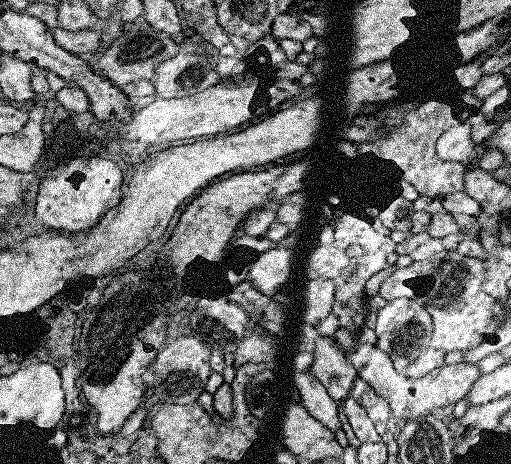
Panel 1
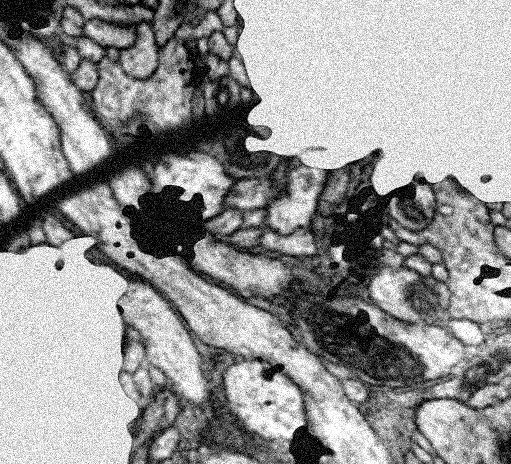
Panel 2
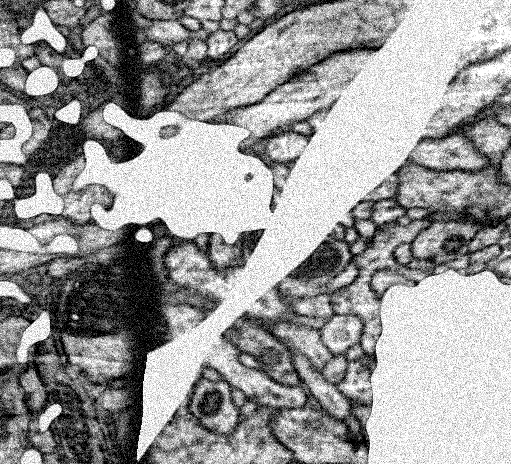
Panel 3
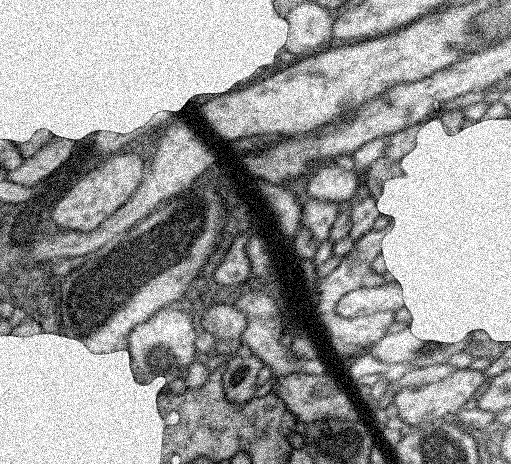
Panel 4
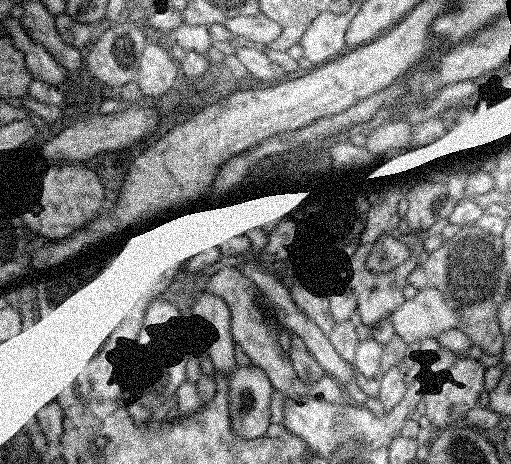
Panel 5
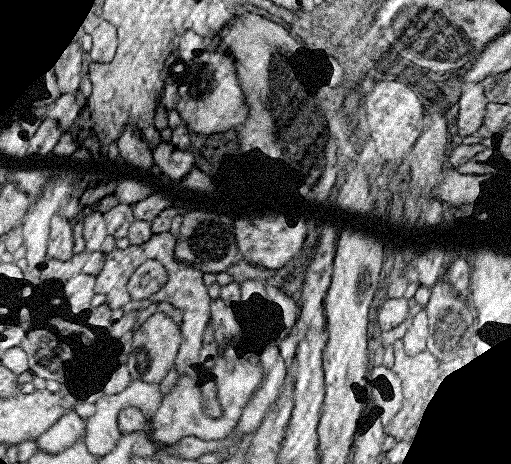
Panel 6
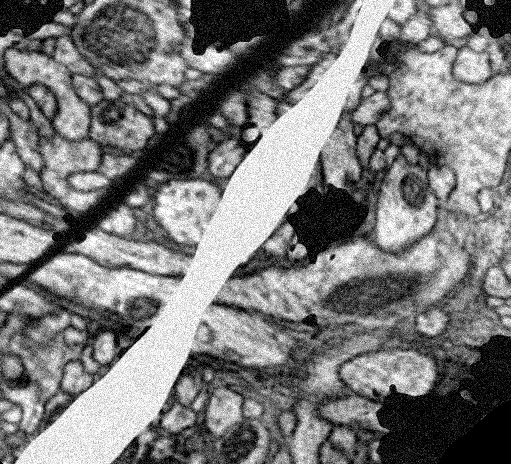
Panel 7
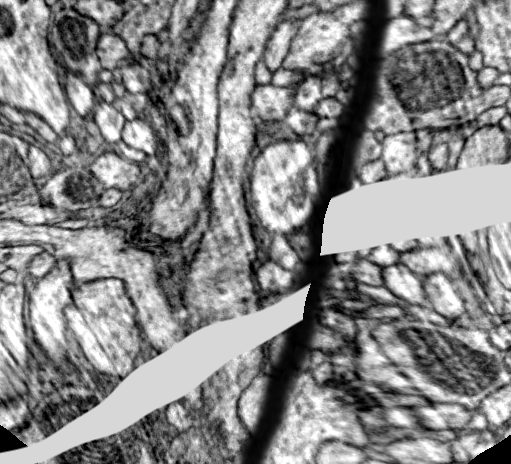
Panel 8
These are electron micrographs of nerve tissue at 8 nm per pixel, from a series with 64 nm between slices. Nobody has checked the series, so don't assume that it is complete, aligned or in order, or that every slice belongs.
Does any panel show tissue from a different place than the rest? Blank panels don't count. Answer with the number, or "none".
none

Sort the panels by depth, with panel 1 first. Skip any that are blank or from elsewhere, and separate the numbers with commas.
1, 2, 3, 4, 5, 6, 7, 8

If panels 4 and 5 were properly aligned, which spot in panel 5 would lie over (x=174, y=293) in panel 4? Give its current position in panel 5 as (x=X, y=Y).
(x=159, y=288)

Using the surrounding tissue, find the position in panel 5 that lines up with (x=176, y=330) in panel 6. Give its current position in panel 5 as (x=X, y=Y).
(x=410, y=199)

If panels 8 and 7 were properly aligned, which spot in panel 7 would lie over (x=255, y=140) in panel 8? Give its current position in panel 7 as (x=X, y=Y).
(x=161, y=240)

